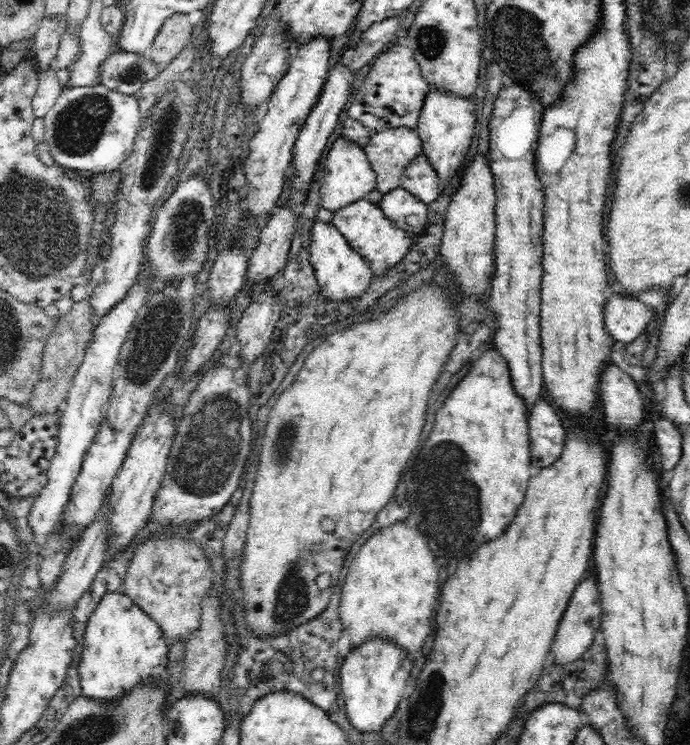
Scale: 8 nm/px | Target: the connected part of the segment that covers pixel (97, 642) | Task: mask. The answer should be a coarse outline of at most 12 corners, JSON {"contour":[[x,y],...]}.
{"contour":[[107,590],[87,621],[82,692],[116,699],[167,677],[169,642]]}

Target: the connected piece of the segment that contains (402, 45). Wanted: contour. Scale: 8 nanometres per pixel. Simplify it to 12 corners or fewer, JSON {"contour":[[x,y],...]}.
{"contour":[[413,50],[380,53],[348,114],[416,129],[430,86]]}

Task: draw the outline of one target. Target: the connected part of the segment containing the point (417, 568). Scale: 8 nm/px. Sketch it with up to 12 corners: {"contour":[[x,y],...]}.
{"contour":[[416,522],[376,531],[339,607],[353,649],[430,634],[436,556]]}

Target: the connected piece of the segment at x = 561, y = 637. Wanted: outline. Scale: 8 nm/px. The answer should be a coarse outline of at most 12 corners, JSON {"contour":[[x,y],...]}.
{"contour":[[592,566],[574,589],[556,638],[558,665],[578,660],[601,628]]}

